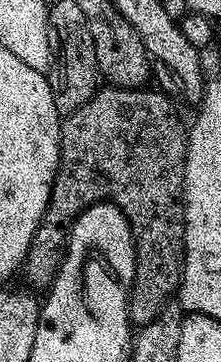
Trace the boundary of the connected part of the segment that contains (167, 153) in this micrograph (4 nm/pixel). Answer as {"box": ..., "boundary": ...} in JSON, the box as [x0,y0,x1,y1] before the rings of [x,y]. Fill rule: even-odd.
{"box":[21,87,187,327],"boundary":[[[100,87],[89,99],[89,103],[82,105],[77,111],[66,114],[59,126],[59,169],[55,173],[55,182],[49,195],[49,203],[45,207],[45,215],[33,235],[33,243],[27,252],[27,260],[21,266],[21,273],[27,276],[26,284],[35,291],[46,291],[50,289],[53,279],[59,270],[59,264],[63,261],[63,251],[67,247],[67,234],[71,225],[79,215],[86,211],[90,205],[98,205],[101,201],[110,201],[125,215],[125,219],[131,225],[131,234],[135,240],[135,282],[131,284],[131,295],[129,308],[131,311],[132,326],[142,327],[148,325],[154,317],[159,314],[172,300],[171,297],[179,289],[183,281],[185,270],[183,268],[183,236],[185,235],[185,223],[183,222],[183,176],[185,175],[185,159],[187,158],[187,133],[185,125],[179,122],[175,114],[175,105],[166,92],[155,87],[144,87],[141,89],[121,89],[118,87]]]}

